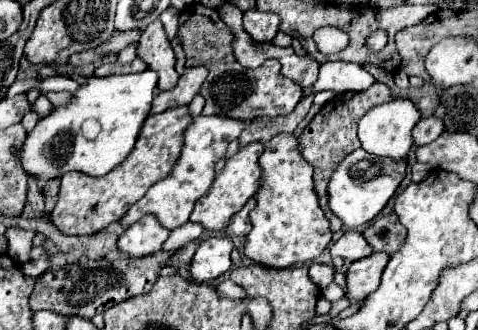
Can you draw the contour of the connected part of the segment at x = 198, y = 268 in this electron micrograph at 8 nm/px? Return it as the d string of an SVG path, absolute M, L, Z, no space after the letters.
M209 237L201 241L189 265L189 281L201 285L227 273L231 269L231 251L233 243L227 237Z

